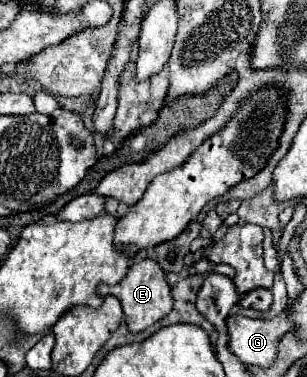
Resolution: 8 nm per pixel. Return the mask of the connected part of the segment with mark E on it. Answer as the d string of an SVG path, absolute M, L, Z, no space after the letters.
M142 259L138 263L134 263L128 271L128 275L116 283L116 285L100 285L98 287L100 295L114 295L120 299L122 309L124 309L124 319L128 323L128 329L132 333L144 331L146 327L154 325L156 321L160 321L164 315L168 315L172 311L172 293L170 287L166 283L166 273L160 269L160 265L154 259Z

